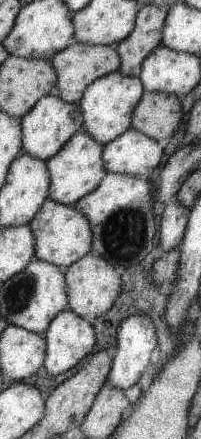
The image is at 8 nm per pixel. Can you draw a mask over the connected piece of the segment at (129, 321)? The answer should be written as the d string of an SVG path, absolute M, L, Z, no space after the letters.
M133 315L121 322L118 344L114 348L109 381L125 390L137 385L145 369L152 364L153 351L159 345L157 329L151 317Z

